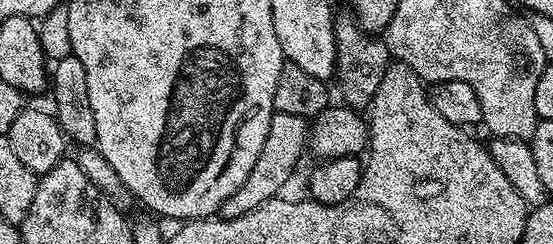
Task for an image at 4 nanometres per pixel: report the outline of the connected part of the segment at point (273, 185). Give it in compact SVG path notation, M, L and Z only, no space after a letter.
M274 112L271 126L267 130L267 138L263 142L263 148L255 166L249 177L226 200L221 201L219 205L220 215L227 220L239 218L243 214L251 214L251 210L255 210L274 199L280 193L277 191L288 182L289 175L292 174L293 167L296 166L297 159L301 156L301 150L303 152L306 149L310 131L311 128L306 117Z

